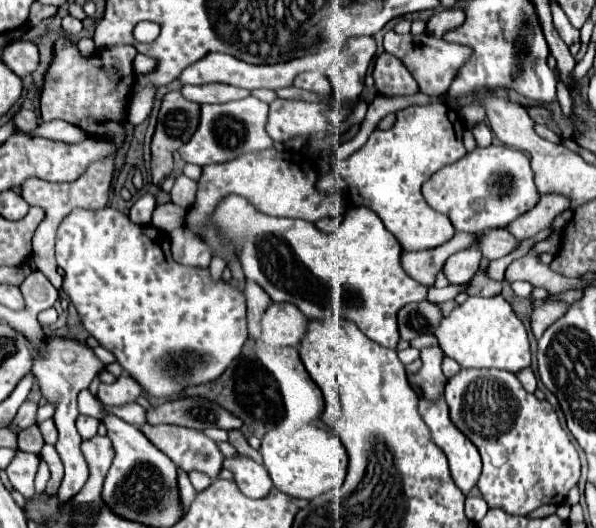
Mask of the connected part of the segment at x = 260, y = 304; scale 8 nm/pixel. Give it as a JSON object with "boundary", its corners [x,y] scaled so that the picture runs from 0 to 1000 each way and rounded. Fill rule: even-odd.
{"boundary":[[[413,534],[409,542],[413,553],[413,568],[416,568],[416,625],[419,625],[419,640],[436,648],[436,629],[440,629],[440,595],[446,591],[446,580],[456,576],[453,561],[426,534]]]}

